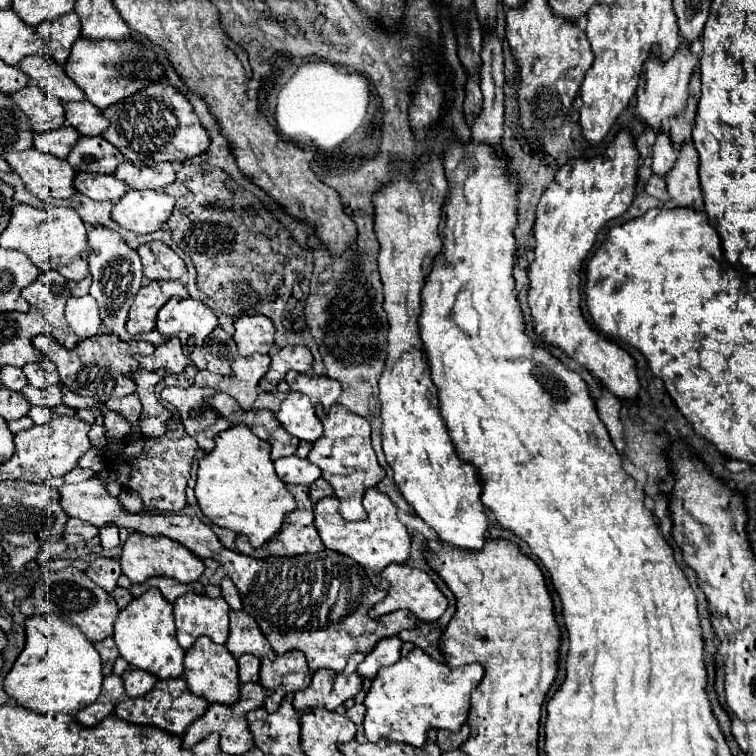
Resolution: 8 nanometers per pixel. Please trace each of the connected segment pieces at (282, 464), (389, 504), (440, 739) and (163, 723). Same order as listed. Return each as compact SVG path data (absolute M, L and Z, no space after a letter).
M289 455L275 461L275 471L279 479L287 485L311 485L321 477L321 469L309 463L307 459L301 459L297 455Z
M367 489L365 493L365 511L367 519L363 521L345 521L339 513L339 503L335 497L321 499L315 503L315 527L323 545L331 551L339 551L363 565L371 583L377 587L381 581L381 571L391 563L405 563L411 551L411 535L407 527L397 519L397 507L393 501L379 489Z
M463 725L463 729L459 733L451 733L451 731L437 731L437 743L441 747L441 751L451 751L461 747L463 741L467 741L467 737L471 735L469 725Z
M177 677L177 679L165 679L165 681L157 681L155 687L143 695L143 697L135 697L135 699L123 699L117 707L115 707L115 715L131 721L135 725L145 725L145 727L159 727L163 731L175 733L175 735L183 735L185 729L197 721L199 717L203 717L205 709L209 707L209 703L203 697L195 697L193 693L187 691L187 683L185 679Z

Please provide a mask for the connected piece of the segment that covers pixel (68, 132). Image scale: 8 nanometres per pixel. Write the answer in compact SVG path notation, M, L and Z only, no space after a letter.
M63 125L47 133L33 133L33 143L39 151L57 155L61 159L67 159L67 153L73 149L77 139L79 139L79 133L71 129L71 125Z

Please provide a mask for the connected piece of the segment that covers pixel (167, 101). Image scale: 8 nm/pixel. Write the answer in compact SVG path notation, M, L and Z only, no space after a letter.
M153 83L143 91L111 105L103 111L103 115L111 121L103 137L135 165L153 165L159 161L181 165L183 161L205 153L211 143L185 93L171 87L169 83Z

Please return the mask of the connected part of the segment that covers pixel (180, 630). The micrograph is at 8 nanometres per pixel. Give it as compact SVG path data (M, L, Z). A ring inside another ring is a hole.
M185 593L173 603L177 641L187 651L197 637L207 635L213 643L227 643L229 637L229 605L223 597L207 597Z

